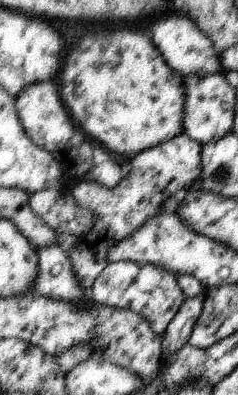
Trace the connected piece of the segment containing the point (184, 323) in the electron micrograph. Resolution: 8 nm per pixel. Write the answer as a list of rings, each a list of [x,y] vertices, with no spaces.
[[[204,293],[200,294],[199,297],[186,298],[174,319],[168,325],[164,335],[162,335],[161,351],[163,357],[161,359],[161,369],[166,355],[173,357],[176,352],[189,343],[194,325],[196,325],[203,311],[203,301]]]

